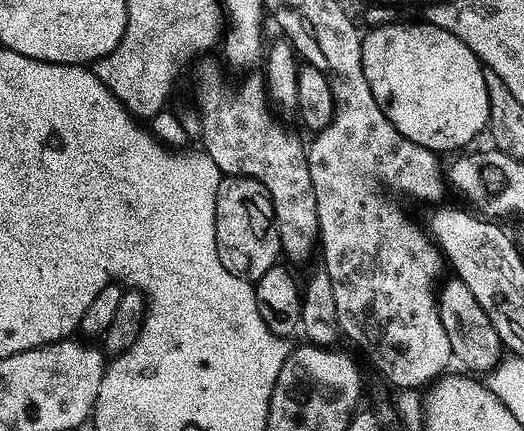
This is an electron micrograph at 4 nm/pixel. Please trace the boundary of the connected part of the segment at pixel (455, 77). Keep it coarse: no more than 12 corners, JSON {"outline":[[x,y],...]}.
{"outline":[[428,23],[366,32],[365,77],[409,141],[462,152],[485,67]]}

